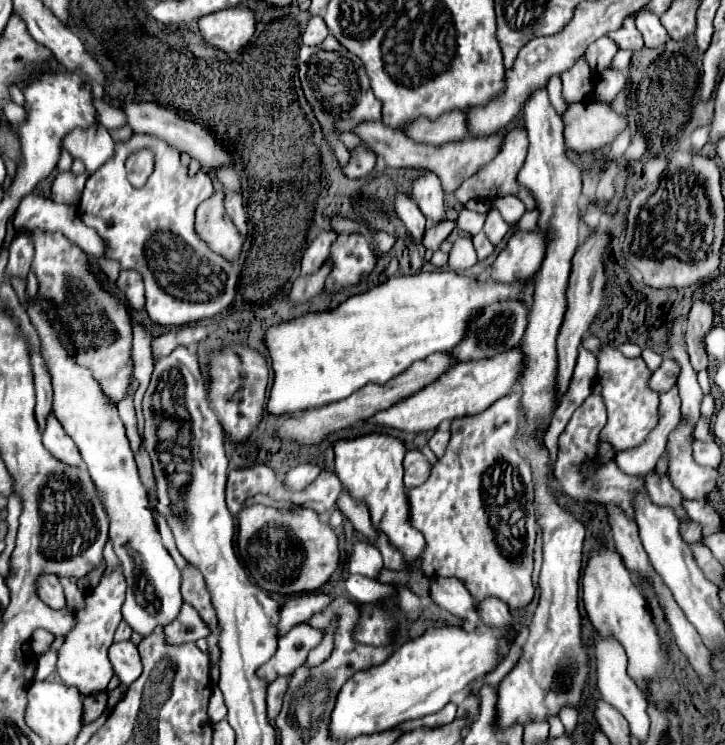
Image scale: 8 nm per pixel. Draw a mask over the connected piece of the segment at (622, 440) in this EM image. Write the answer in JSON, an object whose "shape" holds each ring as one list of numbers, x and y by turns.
{"shape":[[610,346,598,354,598,378,608,410,608,422,600,432,600,440,610,442,618,452,640,446,660,420,660,394,650,388,650,376,652,372,642,358,626,358,620,350]]}

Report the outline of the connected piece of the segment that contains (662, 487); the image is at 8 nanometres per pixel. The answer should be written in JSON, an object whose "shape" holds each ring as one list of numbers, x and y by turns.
{"shape":[[648,472,646,484,648,484,648,496,650,496,650,500,654,504,672,508,674,514,676,514,676,518,680,522,688,522,690,520,688,514,686,514,686,510,684,510,684,506,682,506,680,492,676,492,676,488,672,486,672,482,666,476,658,478,658,476,654,476,654,472]]}

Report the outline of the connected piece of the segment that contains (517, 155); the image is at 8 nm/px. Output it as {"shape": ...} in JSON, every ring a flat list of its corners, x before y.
{"shape":[[513,128,504,136,504,142,500,144,498,154,494,156,494,160,490,160,486,166,480,168,480,172,476,172,472,178,468,178,462,188,458,188,456,192,456,200,466,204,468,200,494,200,506,194,514,194,526,204,526,210,534,210,536,208,536,201,532,196,532,192,528,188,524,188,517,180,517,174,522,167,528,152,529,141,527,133,523,128]]}

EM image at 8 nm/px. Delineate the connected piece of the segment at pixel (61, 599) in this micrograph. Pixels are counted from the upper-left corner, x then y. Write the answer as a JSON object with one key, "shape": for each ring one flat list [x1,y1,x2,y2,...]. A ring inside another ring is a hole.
{"shape":[[44,576,44,580,40,580,40,598,54,610,66,608,64,588,56,576]]}

